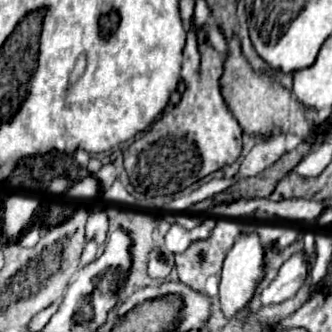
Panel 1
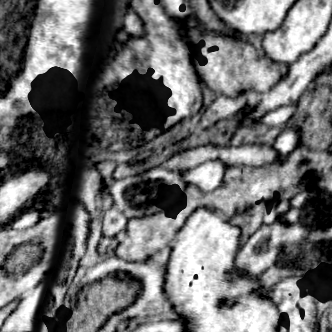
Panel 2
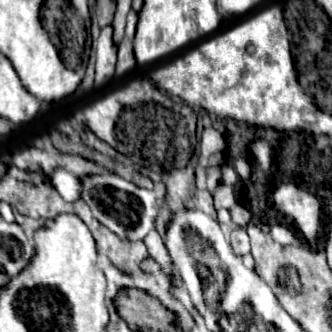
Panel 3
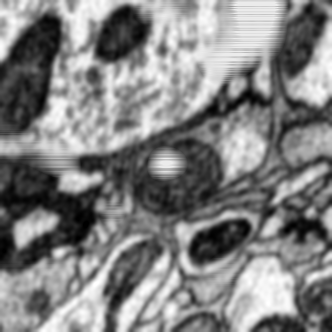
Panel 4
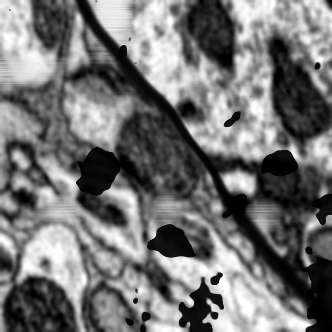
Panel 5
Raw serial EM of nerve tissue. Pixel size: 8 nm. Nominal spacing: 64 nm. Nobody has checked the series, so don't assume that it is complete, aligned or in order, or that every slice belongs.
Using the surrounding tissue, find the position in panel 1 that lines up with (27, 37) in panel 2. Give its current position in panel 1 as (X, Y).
(29, 87)

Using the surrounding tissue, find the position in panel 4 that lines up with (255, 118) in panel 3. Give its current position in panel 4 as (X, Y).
(79, 148)

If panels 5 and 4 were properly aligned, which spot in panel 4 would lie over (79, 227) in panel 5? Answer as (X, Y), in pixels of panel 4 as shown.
(247, 256)

